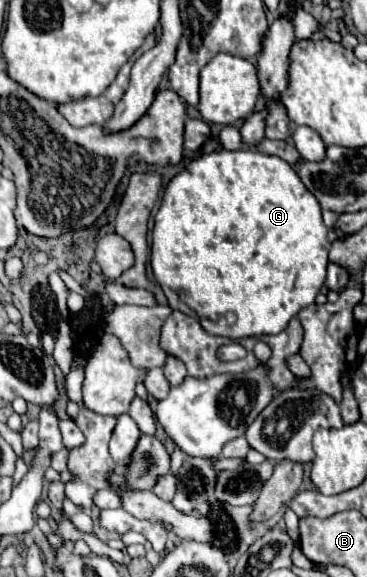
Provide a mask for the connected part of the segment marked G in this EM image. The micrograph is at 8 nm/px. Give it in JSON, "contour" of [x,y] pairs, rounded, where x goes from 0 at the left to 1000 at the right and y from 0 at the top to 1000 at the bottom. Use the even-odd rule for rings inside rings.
{"contour":[[[665,256],[665,260],[589,260],[572,267],[550,267],[534,277],[518,277],[496,298],[485,298],[452,322],[441,336],[436,360],[420,374],[420,399],[414,399],[414,440],[409,440],[409,458],[414,471],[425,478],[425,489],[441,496],[458,527],[469,537],[490,537],[501,544],[523,544],[540,551],[578,579],[621,584],[632,589],[676,586],[676,582],[714,582],[714,579],[757,579],[774,572],[774,565],[801,551],[823,534],[856,527],[861,510],[872,506],[883,485],[888,485],[888,461],[894,461],[894,395],[877,385],[877,367],[872,354],[856,343],[856,336],[823,319],[817,305],[807,295],[779,284],[757,270],[714,267],[692,256]]]}

